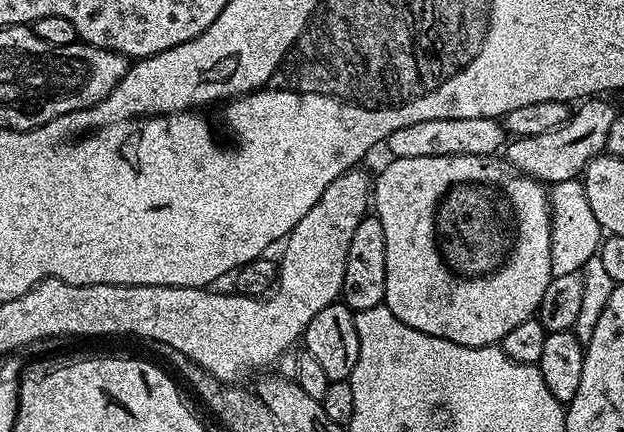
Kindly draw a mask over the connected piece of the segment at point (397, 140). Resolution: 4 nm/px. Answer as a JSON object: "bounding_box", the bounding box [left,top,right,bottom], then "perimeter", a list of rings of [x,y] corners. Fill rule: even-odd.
{"bounding_box":[387,118,507,159],"perimeter":[[[431,118],[427,122],[414,122],[412,126],[403,126],[399,130],[395,130],[389,135],[387,141],[387,149],[389,148],[389,156],[392,159],[399,158],[443,158],[444,156],[492,156],[506,143],[507,133],[500,119],[492,120],[491,118]]]}

